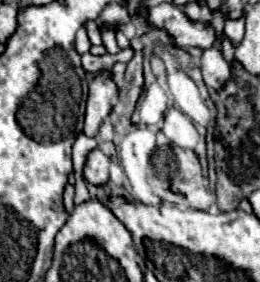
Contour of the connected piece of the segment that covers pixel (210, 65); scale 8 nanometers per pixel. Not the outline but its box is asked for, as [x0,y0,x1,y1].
[200,38,232,88]

